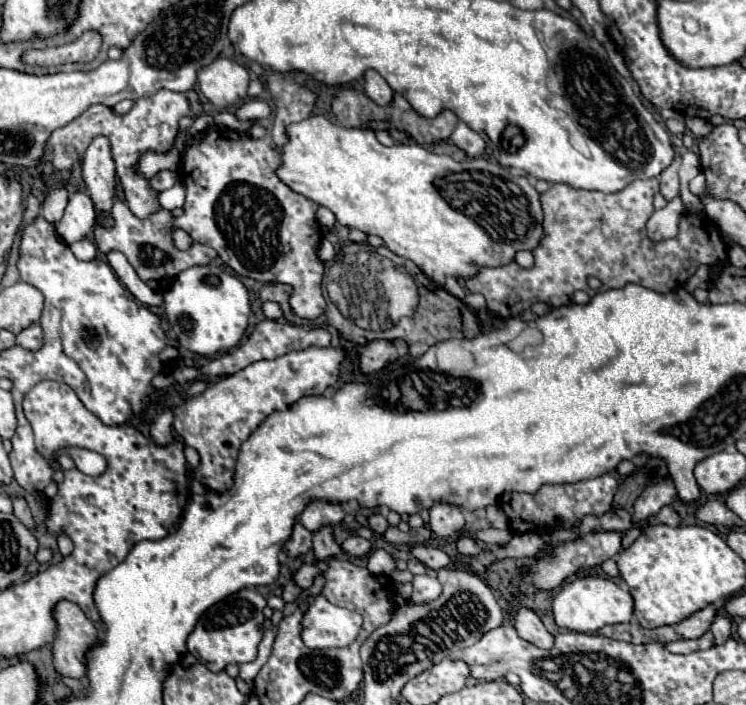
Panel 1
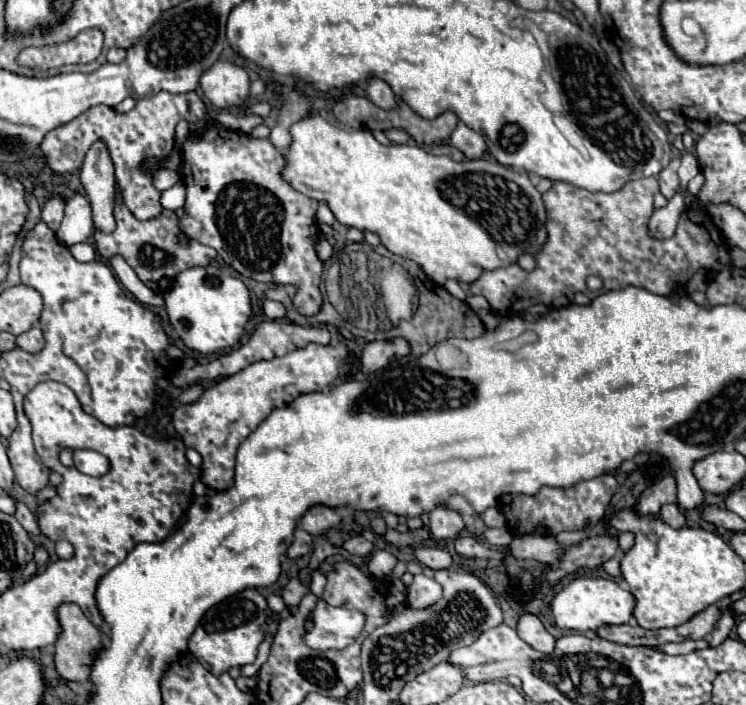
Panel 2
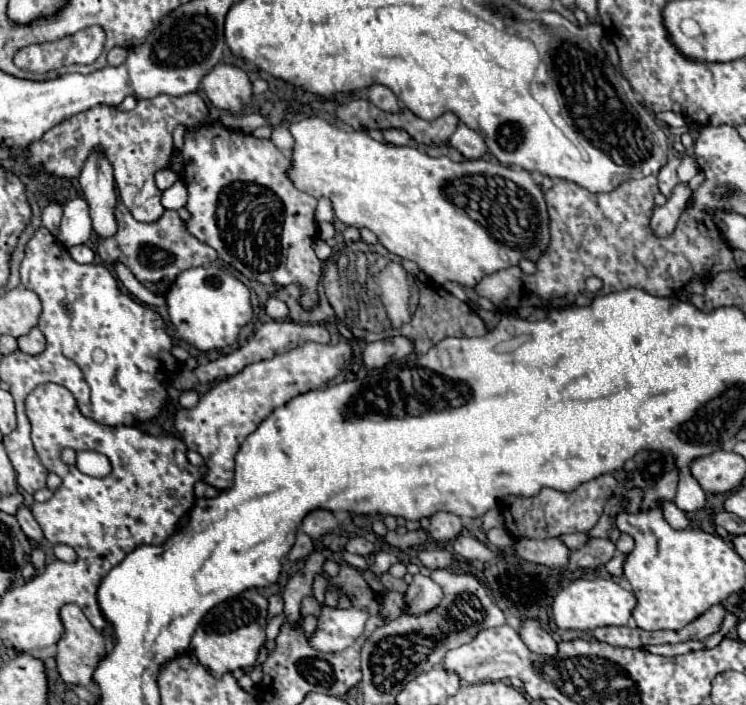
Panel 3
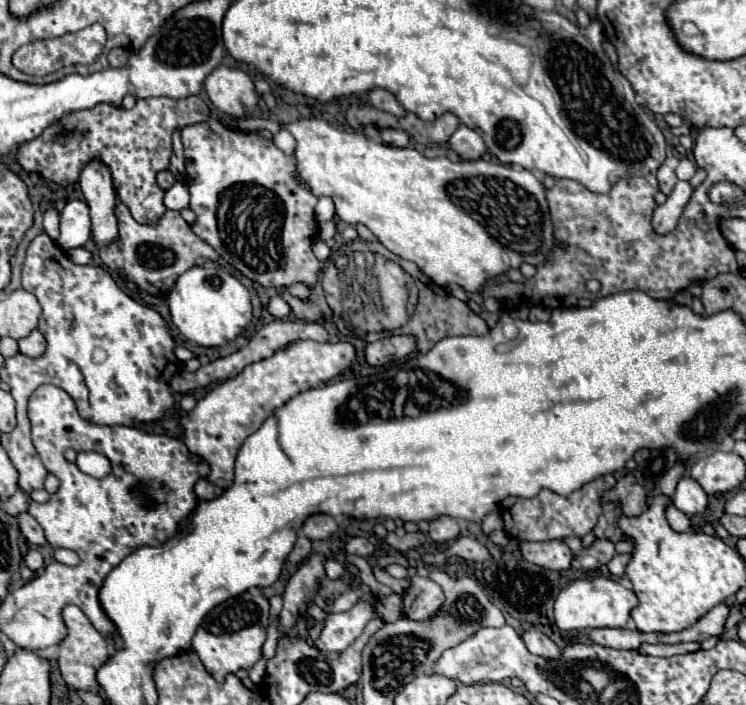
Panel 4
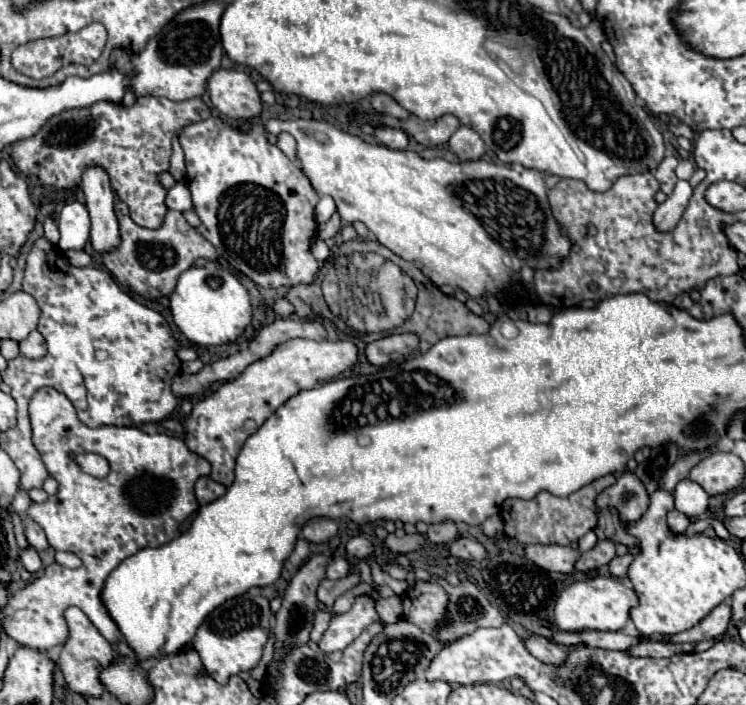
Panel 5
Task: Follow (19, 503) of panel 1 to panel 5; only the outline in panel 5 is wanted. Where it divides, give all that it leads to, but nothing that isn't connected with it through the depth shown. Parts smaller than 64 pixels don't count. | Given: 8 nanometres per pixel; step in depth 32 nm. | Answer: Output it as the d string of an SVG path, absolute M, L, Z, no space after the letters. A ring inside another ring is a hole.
M24 518L24 524L26 524L26 538L28 538L30 546L36 548L38 552L44 552L48 548L48 540L46 540L42 528L36 522L28 520L28 518Z

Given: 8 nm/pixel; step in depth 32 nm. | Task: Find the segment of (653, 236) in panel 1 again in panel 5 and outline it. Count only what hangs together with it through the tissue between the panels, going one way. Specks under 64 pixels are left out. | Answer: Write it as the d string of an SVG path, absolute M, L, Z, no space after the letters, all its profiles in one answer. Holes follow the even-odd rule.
M680 180L674 188L674 192L668 196L668 200L664 204L660 204L654 212L654 226L660 232L670 232L676 228L678 220L682 218L688 200L692 196L692 186L686 180Z

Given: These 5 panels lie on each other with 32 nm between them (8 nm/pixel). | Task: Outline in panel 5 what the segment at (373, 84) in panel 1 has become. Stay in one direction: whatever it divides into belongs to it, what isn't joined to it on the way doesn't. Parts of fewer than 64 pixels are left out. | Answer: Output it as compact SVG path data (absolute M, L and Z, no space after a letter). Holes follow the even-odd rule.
M380 92L378 94L372 94L370 96L370 102L372 102L372 106L374 106L374 110L378 114L388 114L388 116L398 118L398 120L406 120L410 116L408 110L404 110L396 100L392 100L386 94L380 94Z

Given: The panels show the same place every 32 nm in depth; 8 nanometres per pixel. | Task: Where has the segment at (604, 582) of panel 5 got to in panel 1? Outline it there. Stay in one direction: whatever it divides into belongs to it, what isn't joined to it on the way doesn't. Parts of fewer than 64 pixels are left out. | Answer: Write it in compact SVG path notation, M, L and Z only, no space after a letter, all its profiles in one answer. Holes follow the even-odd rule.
M600 576L576 578L574 582L566 584L562 592L558 592L552 600L552 614L556 624L564 630L574 630L574 632L598 632L606 624L630 622L632 612L634 612L632 594L616 586L612 580Z

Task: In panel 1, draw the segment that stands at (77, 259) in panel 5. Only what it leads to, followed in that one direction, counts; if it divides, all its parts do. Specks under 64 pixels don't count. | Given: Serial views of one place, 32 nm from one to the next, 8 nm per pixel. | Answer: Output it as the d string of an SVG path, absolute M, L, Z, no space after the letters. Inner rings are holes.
M84 238L84 240L80 240L80 242L74 242L74 244L70 246L70 250L72 250L72 254L74 254L78 260L92 260L92 258L96 256L96 246L94 246L94 242L92 242L90 238Z

